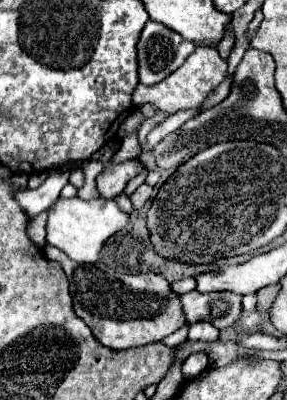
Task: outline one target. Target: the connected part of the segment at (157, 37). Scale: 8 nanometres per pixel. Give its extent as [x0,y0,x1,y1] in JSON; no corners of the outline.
[139,21,195,85]

